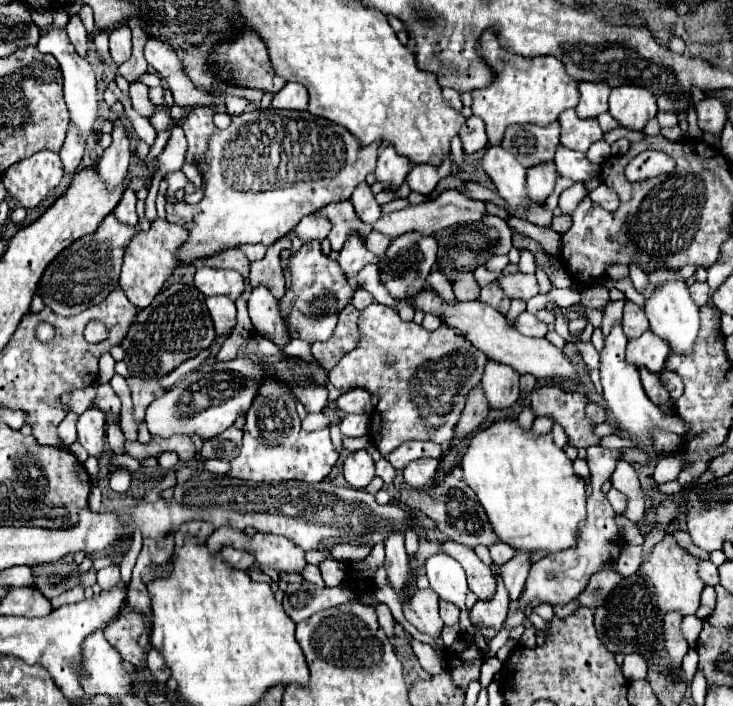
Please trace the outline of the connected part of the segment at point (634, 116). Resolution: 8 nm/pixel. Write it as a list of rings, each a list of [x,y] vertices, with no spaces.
[[[622,85],[610,93],[610,115],[628,129],[642,131],[644,125],[656,117],[656,101],[648,89]]]

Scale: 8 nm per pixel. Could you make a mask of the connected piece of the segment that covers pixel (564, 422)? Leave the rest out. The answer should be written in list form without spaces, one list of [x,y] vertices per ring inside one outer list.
[[[548,385],[532,393],[532,411],[536,417],[550,417],[554,423],[560,423],[570,439],[568,445],[576,449],[586,449],[598,443],[594,435],[594,423],[584,415],[588,397],[584,393],[562,391],[558,385]]]

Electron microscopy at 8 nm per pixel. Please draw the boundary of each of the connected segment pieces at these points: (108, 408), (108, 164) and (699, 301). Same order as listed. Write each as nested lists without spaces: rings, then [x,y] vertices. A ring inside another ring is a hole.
[[[108,383],[98,385],[98,395],[94,399],[94,405],[104,413],[114,413],[114,415],[120,413],[120,399],[116,397],[116,393],[112,391],[112,387]]]
[[[126,119],[114,121],[112,145],[102,153],[100,163],[96,165],[96,171],[104,179],[104,185],[108,191],[124,185],[126,173],[128,173],[132,151],[130,151],[130,137],[126,135],[124,125],[126,125]]]
[[[694,283],[694,285],[690,287],[690,295],[692,295],[694,303],[702,307],[702,305],[706,303],[706,297],[708,297],[708,289],[706,289],[706,283]]]

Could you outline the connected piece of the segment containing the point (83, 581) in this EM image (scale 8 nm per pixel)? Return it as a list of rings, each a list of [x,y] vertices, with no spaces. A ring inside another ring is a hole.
[[[70,555],[54,565],[34,565],[32,573],[36,577],[36,589],[40,589],[48,599],[72,589],[74,585],[88,587],[96,583],[96,573],[88,571],[80,575],[78,565]]]

